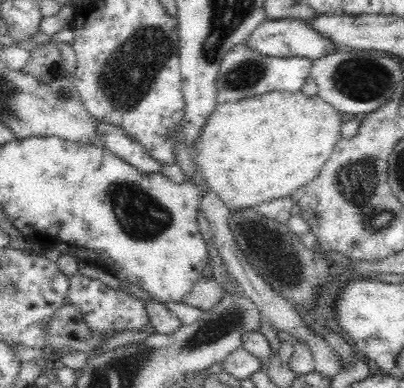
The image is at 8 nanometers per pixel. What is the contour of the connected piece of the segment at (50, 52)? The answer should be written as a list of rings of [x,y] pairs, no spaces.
[[[48,42],[48,44],[39,44],[30,53],[28,64],[23,67],[26,71],[40,81],[50,82],[54,77],[64,76],[65,63],[62,54],[58,49],[58,44]]]

